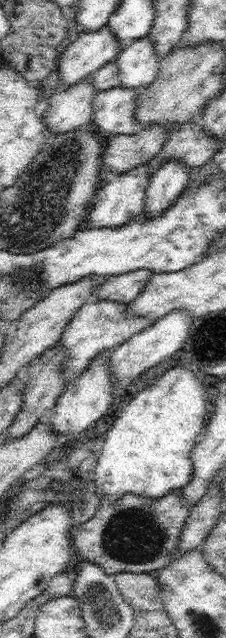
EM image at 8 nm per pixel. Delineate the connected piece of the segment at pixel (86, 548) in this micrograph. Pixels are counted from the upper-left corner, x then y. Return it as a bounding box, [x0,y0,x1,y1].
[74,489,190,577]

